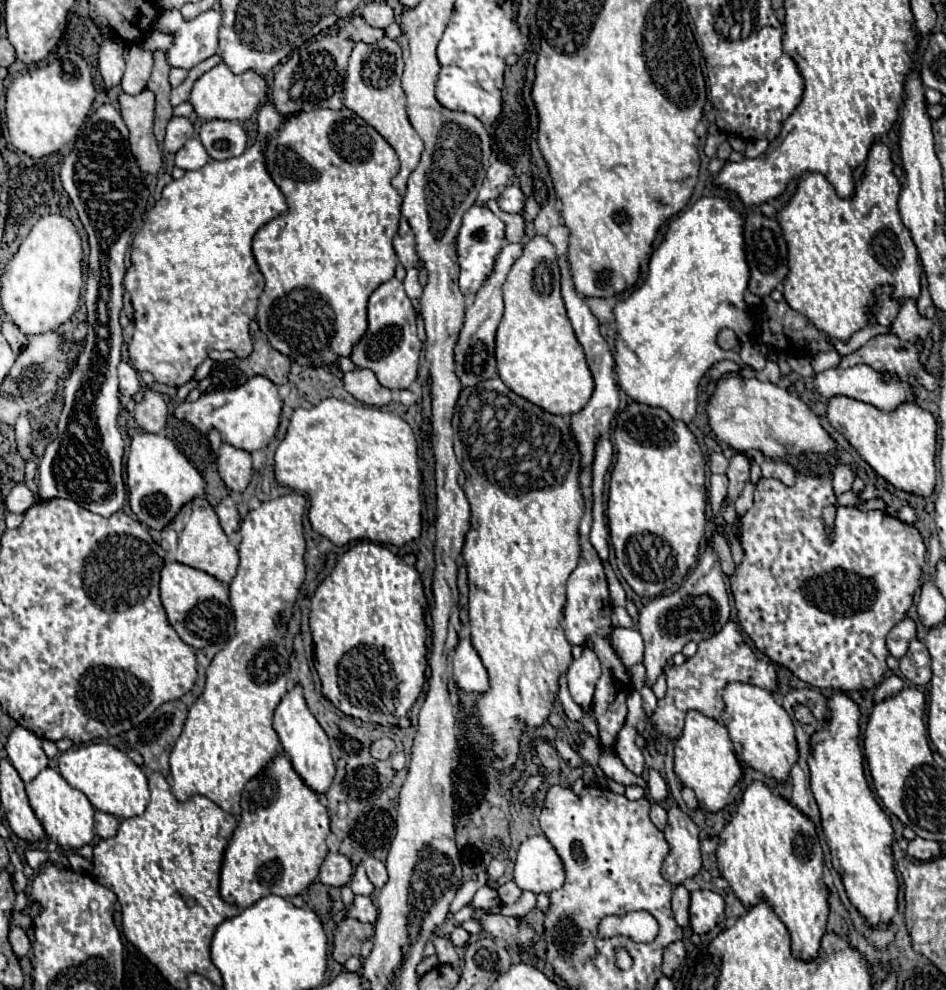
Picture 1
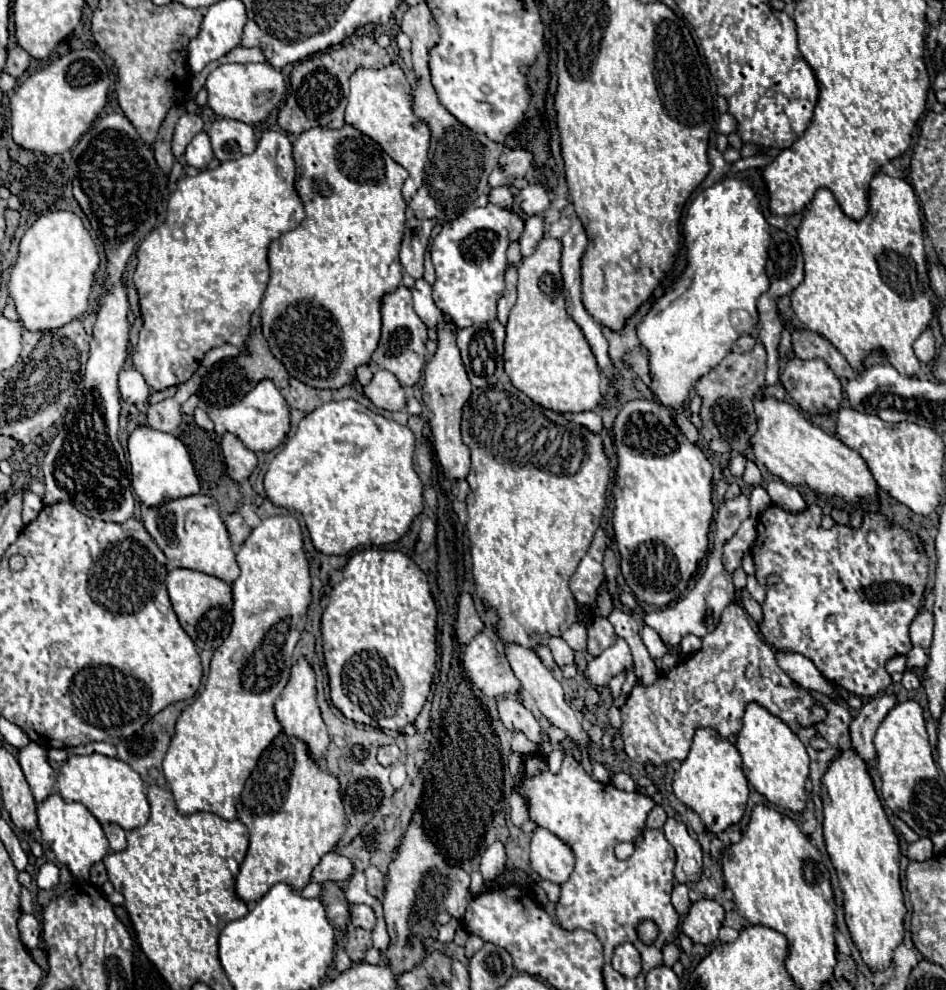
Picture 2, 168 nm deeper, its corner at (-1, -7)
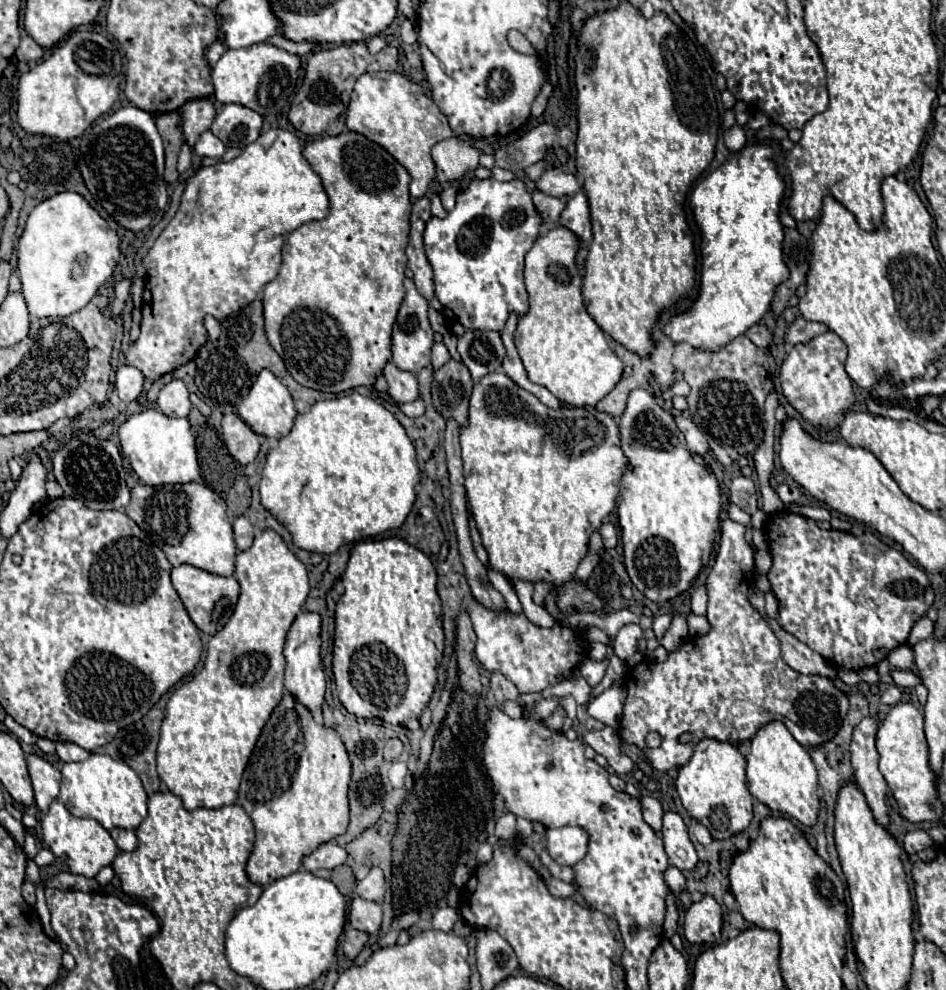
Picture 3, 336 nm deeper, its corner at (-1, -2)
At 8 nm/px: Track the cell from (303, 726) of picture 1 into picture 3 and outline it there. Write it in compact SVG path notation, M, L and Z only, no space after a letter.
M302 611L296 617L296 621L292 623L292 627L288 631L288 637L286 637L284 657L286 657L284 689L298 703L302 703L312 715L318 715L322 711L324 691L326 691L326 681L324 681L324 671L322 671L322 659L320 659L320 615Z

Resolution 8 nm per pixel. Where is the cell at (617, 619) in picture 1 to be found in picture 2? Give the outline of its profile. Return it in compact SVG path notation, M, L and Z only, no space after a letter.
M618 638L616 644L610 646L608 650L604 650L600 656L592 658L588 662L588 668L584 670L584 676L586 676L588 684L600 688L600 686L606 686L610 682L610 678L614 678L618 672L626 672L628 688L632 688L636 684L636 676L632 670L632 654L630 654L626 640L622 640L622 638Z

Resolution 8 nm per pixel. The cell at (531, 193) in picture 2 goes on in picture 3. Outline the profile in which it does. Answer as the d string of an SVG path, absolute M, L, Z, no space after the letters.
M548 169L544 175L534 183L538 191L550 195L550 197L564 197L578 191L578 181L570 173L562 173L560 169Z

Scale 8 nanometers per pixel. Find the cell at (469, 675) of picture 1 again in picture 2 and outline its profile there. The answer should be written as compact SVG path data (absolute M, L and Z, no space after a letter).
M482 632L466 646L464 668L470 680L490 698L520 692L520 680L514 676L504 652Z

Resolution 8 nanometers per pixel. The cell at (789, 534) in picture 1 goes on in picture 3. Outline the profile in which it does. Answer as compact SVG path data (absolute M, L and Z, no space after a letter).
M778 511L768 515L764 533L768 539L772 567L768 571L770 589L778 599L778 623L784 631L798 637L812 651L820 653L838 669L864 669L878 665L892 649L908 641L912 625L926 615L926 587L928 575L910 563L906 555L882 543L876 535L864 533L860 537L846 531L824 531L814 519L792 511Z

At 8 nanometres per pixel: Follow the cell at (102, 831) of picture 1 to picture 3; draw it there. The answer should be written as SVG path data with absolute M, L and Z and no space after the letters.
M112 829L110 835L116 841L116 845L118 845L120 851L134 851L136 845L138 845L138 839L136 839L134 831L128 831L128 829Z

